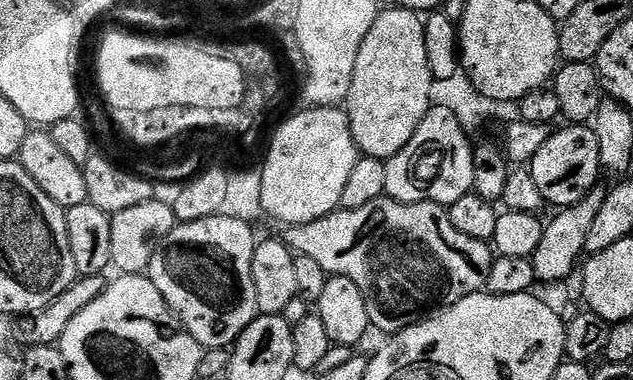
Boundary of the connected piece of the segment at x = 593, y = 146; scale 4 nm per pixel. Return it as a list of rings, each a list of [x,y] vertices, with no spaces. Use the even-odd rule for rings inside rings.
[[[570,123],[562,129],[551,132],[544,147],[528,162],[530,174],[536,179],[536,185],[551,206],[565,207],[580,203],[599,184],[598,172],[603,172],[600,143],[595,130],[586,123]]]

